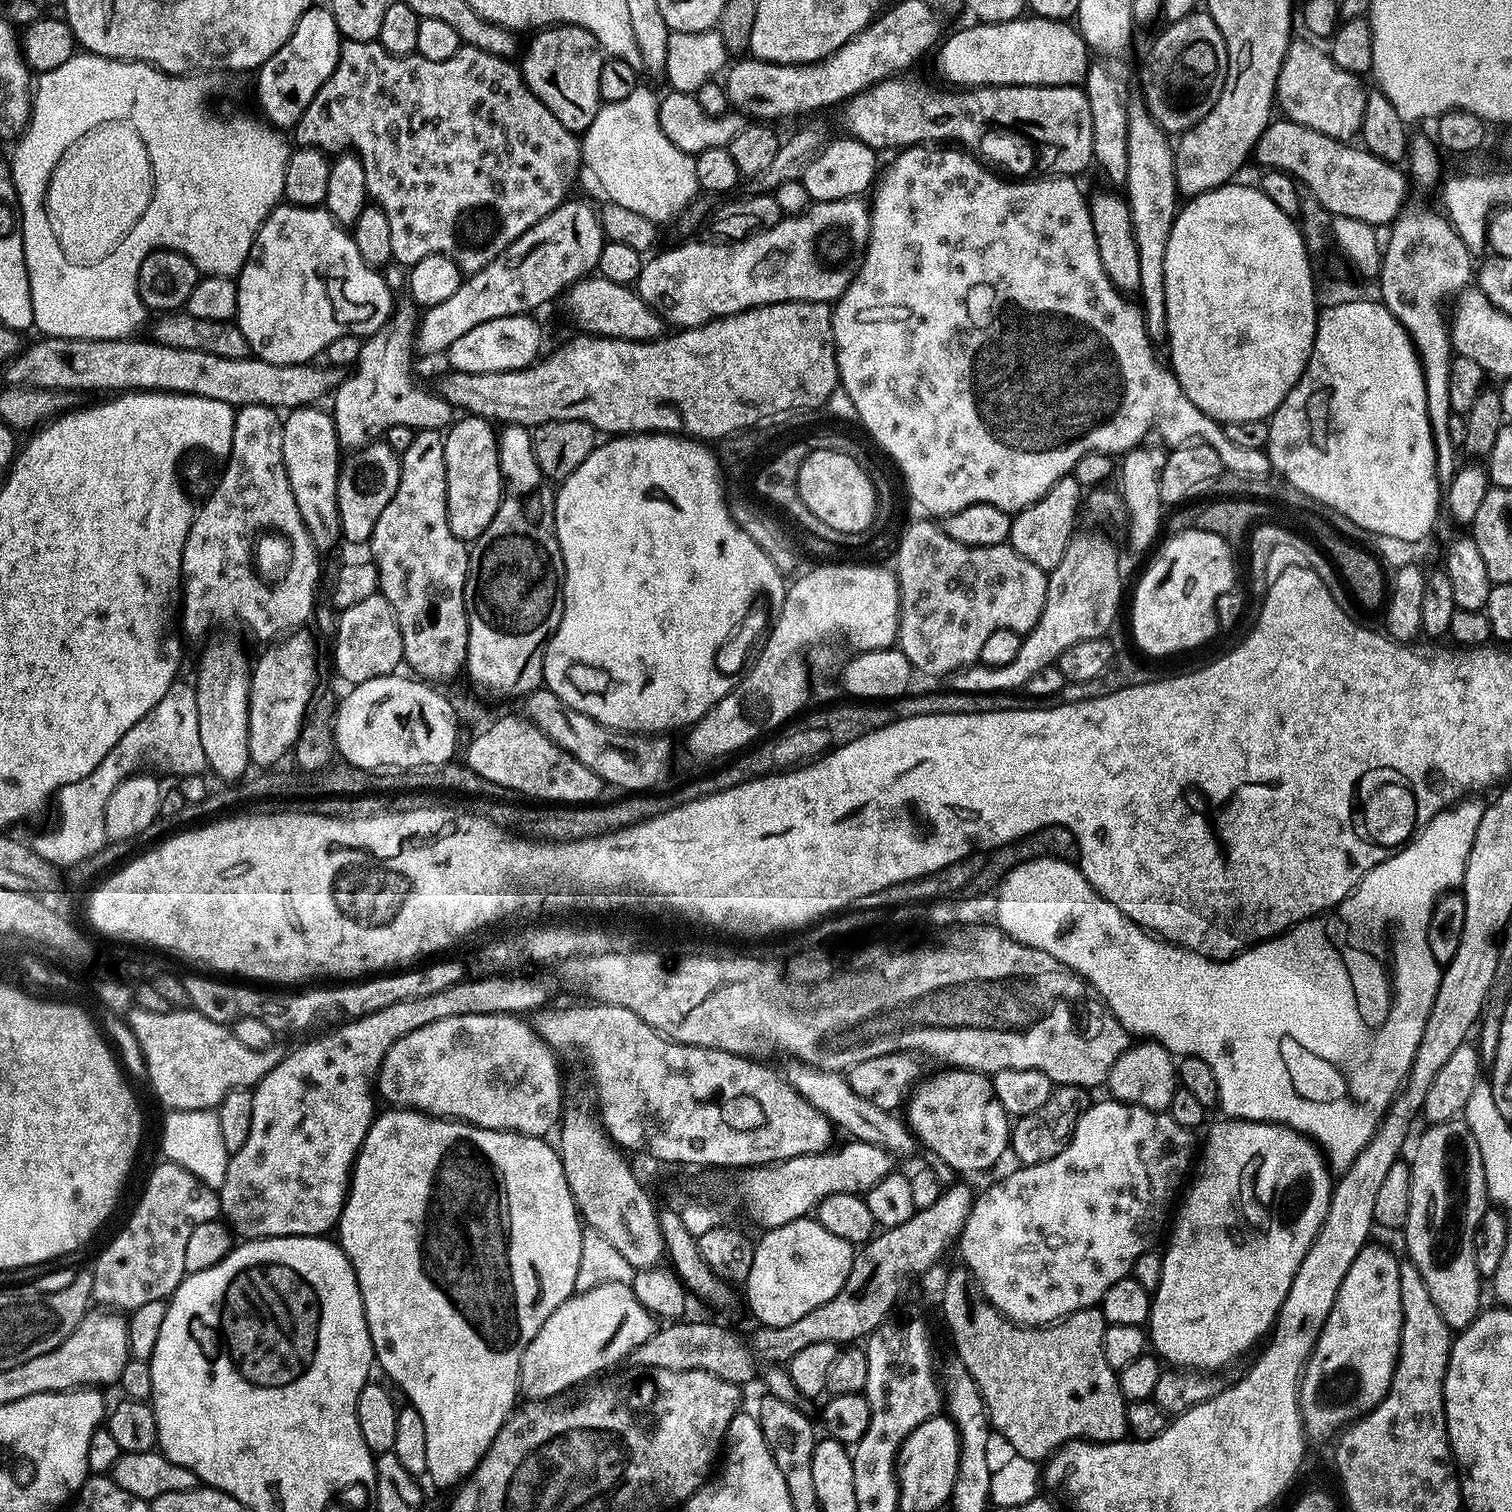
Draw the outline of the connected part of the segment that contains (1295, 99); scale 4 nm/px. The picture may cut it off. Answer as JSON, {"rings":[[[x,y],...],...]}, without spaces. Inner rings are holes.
{"rings":[[[1293,39],[1286,50],[1282,70],[1276,79],[1275,103],[1287,119],[1335,140],[1351,141],[1360,131],[1362,114],[1366,110],[1368,92],[1360,81],[1363,79],[1355,72],[1338,67],[1325,49],[1323,52],[1312,45],[1315,43],[1311,39],[1303,39]]]}

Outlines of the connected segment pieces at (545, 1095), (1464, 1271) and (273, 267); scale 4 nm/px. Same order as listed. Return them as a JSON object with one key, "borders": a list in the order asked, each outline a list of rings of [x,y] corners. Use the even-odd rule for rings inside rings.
{"borders":[[[[466,1014],[458,1018],[446,1018],[442,1022],[430,1022],[430,1026],[422,1026],[394,1042],[386,1052],[380,1071],[374,1081],[378,1089],[378,1096],[385,1105],[396,1110],[411,1110],[414,1112],[427,1112],[430,1116],[443,1116],[450,1120],[462,1120],[465,1124],[473,1124],[479,1128],[502,1130],[503,1132],[520,1132],[524,1136],[547,1137],[548,1131],[555,1129],[562,1119],[562,1109],[566,1099],[564,1084],[560,1081],[560,1064],[557,1053],[536,1033],[527,1019],[516,1014]]],[[[1463,1119],[1447,1120],[1441,1124],[1428,1124],[1416,1144],[1416,1157],[1410,1160],[1412,1169],[1412,1189],[1410,1190],[1410,1214],[1404,1223],[1402,1235],[1408,1243],[1407,1259],[1418,1266],[1438,1314],[1446,1318],[1446,1326],[1459,1330],[1470,1326],[1482,1310],[1480,1304],[1480,1284],[1482,1277],[1476,1265],[1476,1227],[1482,1222],[1482,1214],[1490,1206],[1486,1174],[1482,1166],[1482,1154],[1478,1154],[1478,1142],[1470,1134]]],[[[281,202],[277,204],[276,209],[262,222],[262,226],[250,246],[246,262],[242,266],[242,270],[235,277],[238,302],[236,303],[234,323],[240,327],[249,349],[259,359],[266,362],[274,362],[275,364],[306,364],[315,361],[317,359],[315,356],[319,352],[321,355],[321,353],[327,350],[330,342],[334,342],[334,338],[342,338],[343,336],[367,338],[380,331],[381,328],[385,327],[393,319],[394,299],[392,300],[392,292],[388,289],[387,282],[376,272],[379,271],[373,265],[364,261],[362,254],[358,254],[358,246],[352,241],[351,235],[329,214],[327,208],[323,206],[319,208],[303,208],[297,204]]]]}

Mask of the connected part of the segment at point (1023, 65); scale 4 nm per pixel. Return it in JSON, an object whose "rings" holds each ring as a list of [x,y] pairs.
{"rings":[[[1028,14],[1021,19],[1001,24],[976,22],[973,25],[973,28],[958,29],[953,36],[945,35],[939,45],[940,72],[944,75],[945,82],[948,83],[945,85],[955,86],[960,90],[985,86],[1010,86],[1011,84],[1076,86],[1088,75],[1090,49],[1071,23],[1062,20],[1047,20],[1035,14]]]}

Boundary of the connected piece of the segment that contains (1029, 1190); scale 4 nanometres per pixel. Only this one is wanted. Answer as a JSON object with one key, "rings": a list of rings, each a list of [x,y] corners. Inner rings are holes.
{"rings":[[[1103,1099],[1097,1104],[1089,1103],[1085,1107],[1084,1113],[1074,1126],[1074,1134],[1068,1139],[1068,1145],[1058,1154],[1054,1154],[1054,1158],[1041,1164],[1026,1164],[1017,1167],[1017,1172],[1012,1172],[1005,1180],[990,1185],[981,1196],[979,1193],[973,1199],[972,1209],[966,1218],[964,1229],[960,1231],[958,1249],[960,1248],[960,1256],[964,1259],[961,1261],[963,1267],[968,1269],[975,1287],[980,1289],[985,1298],[1007,1320],[1013,1320],[1018,1325],[1047,1326],[1058,1320],[1065,1320],[1078,1310],[1097,1307],[1100,1299],[1106,1294],[1106,1290],[1110,1290],[1110,1286],[1114,1286],[1114,1282],[1125,1279],[1131,1273],[1137,1258],[1157,1247],[1156,1239],[1159,1238],[1163,1228],[1165,1231],[1166,1221],[1169,1219],[1170,1209],[1173,1207],[1172,1199],[1175,1198],[1180,1183],[1182,1183],[1182,1188],[1189,1175],[1190,1165],[1194,1160],[1194,1152],[1192,1156],[1193,1133],[1189,1129],[1178,1126],[1178,1122],[1174,1122],[1174,1118],[1167,1112],[1151,1112],[1142,1106],[1123,1104],[1121,1100]]]}

